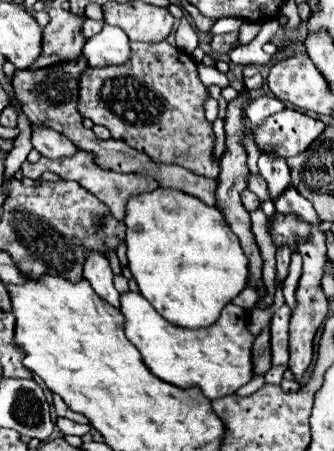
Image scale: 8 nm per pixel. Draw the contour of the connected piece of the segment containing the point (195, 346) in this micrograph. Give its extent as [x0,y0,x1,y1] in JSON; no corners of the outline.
[120,292,254,400]

